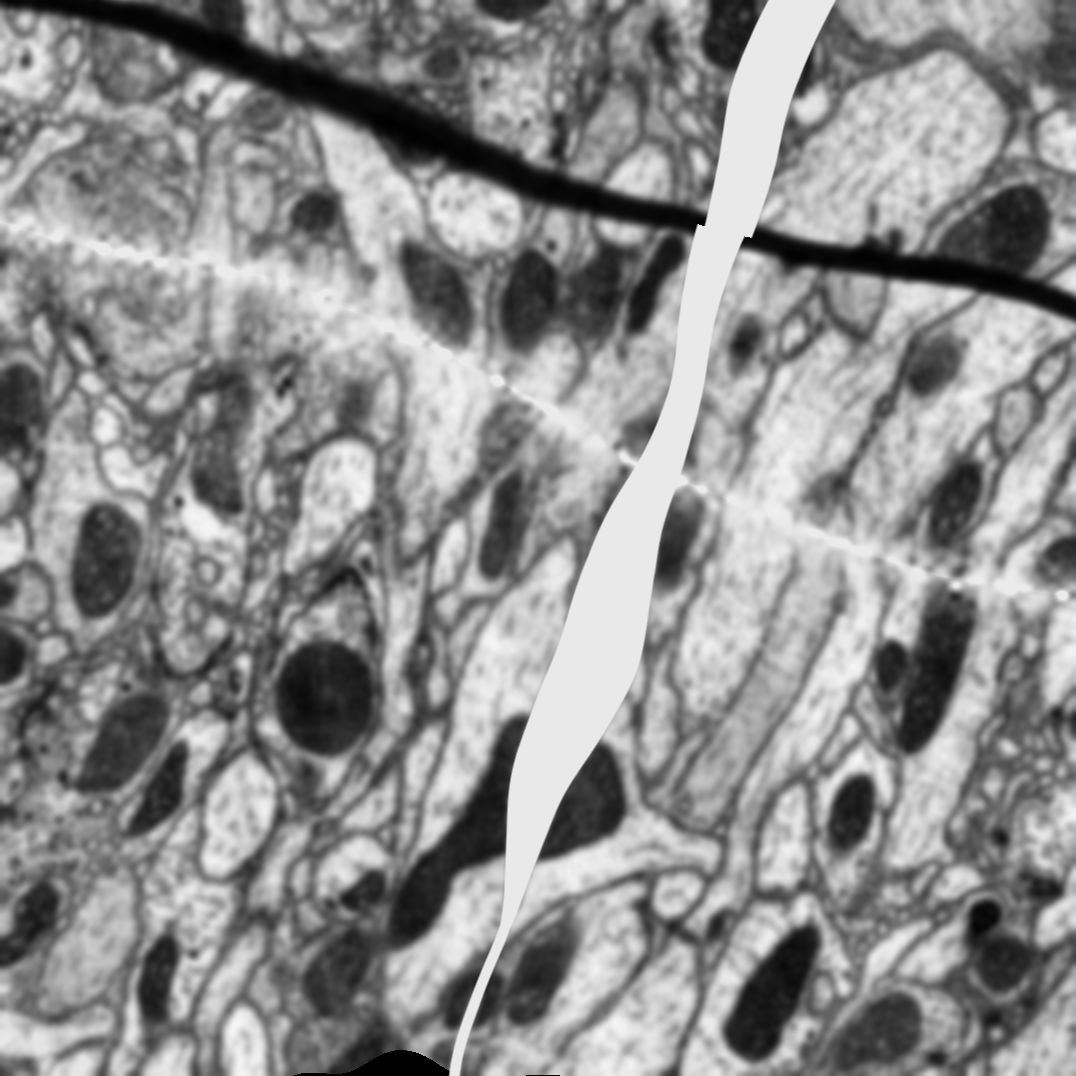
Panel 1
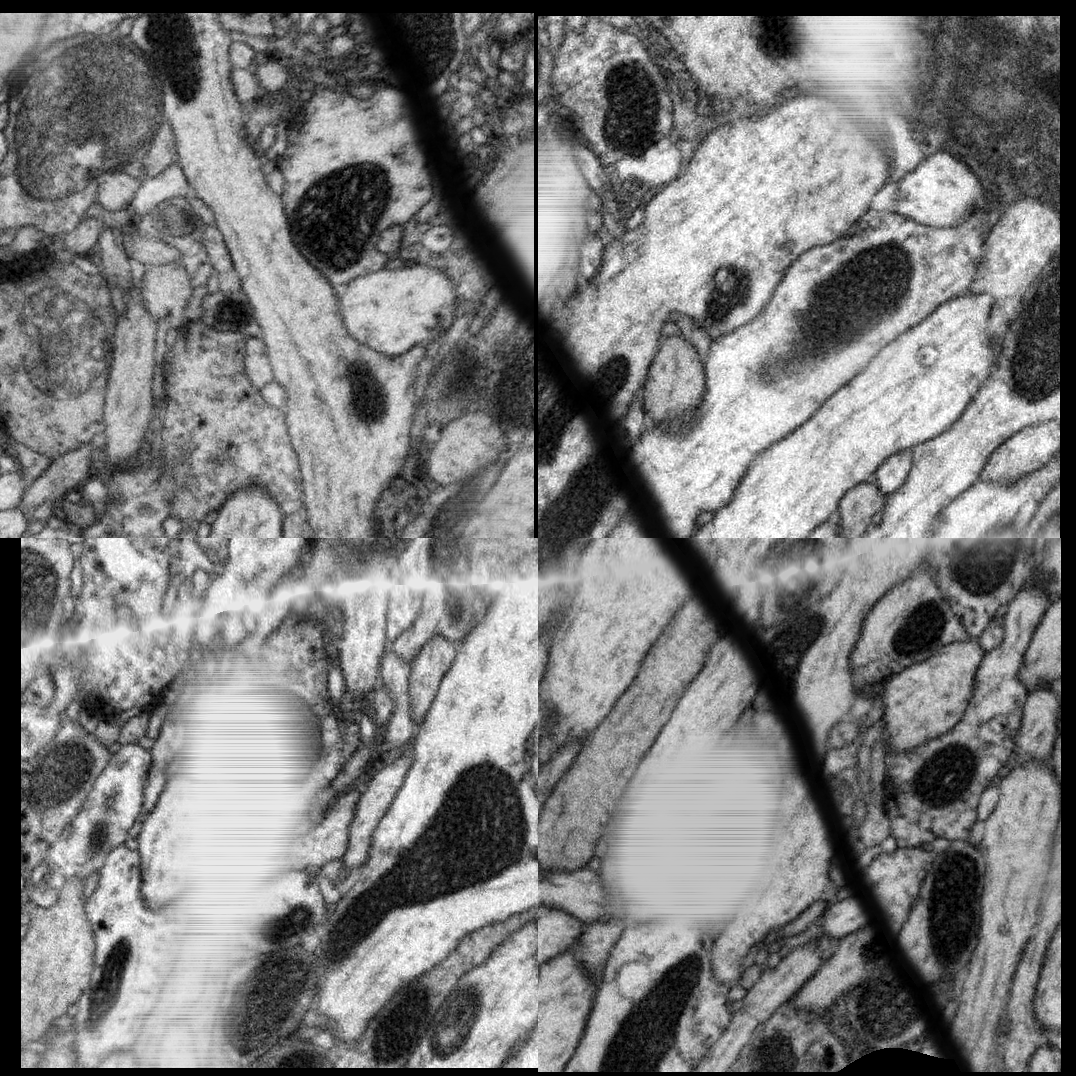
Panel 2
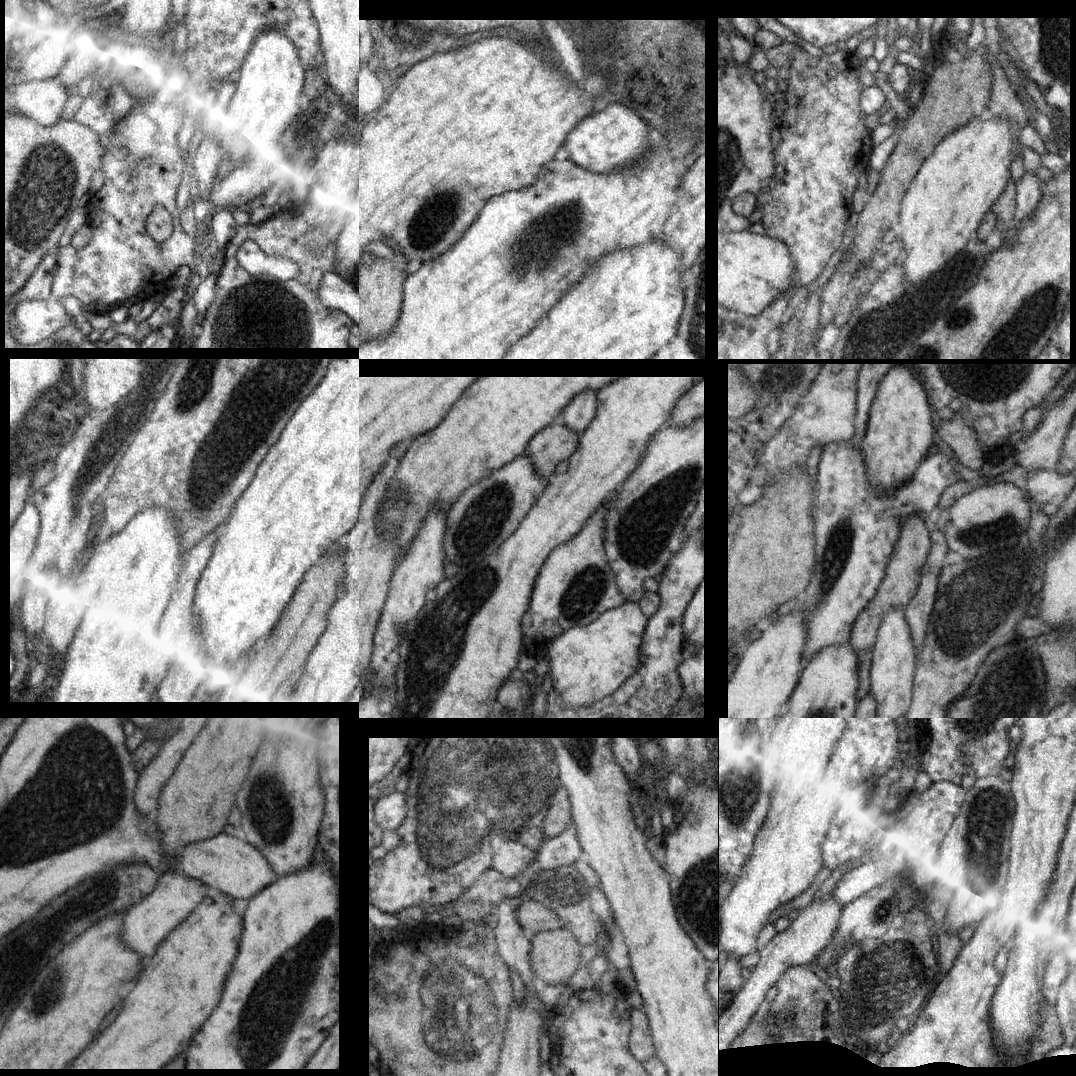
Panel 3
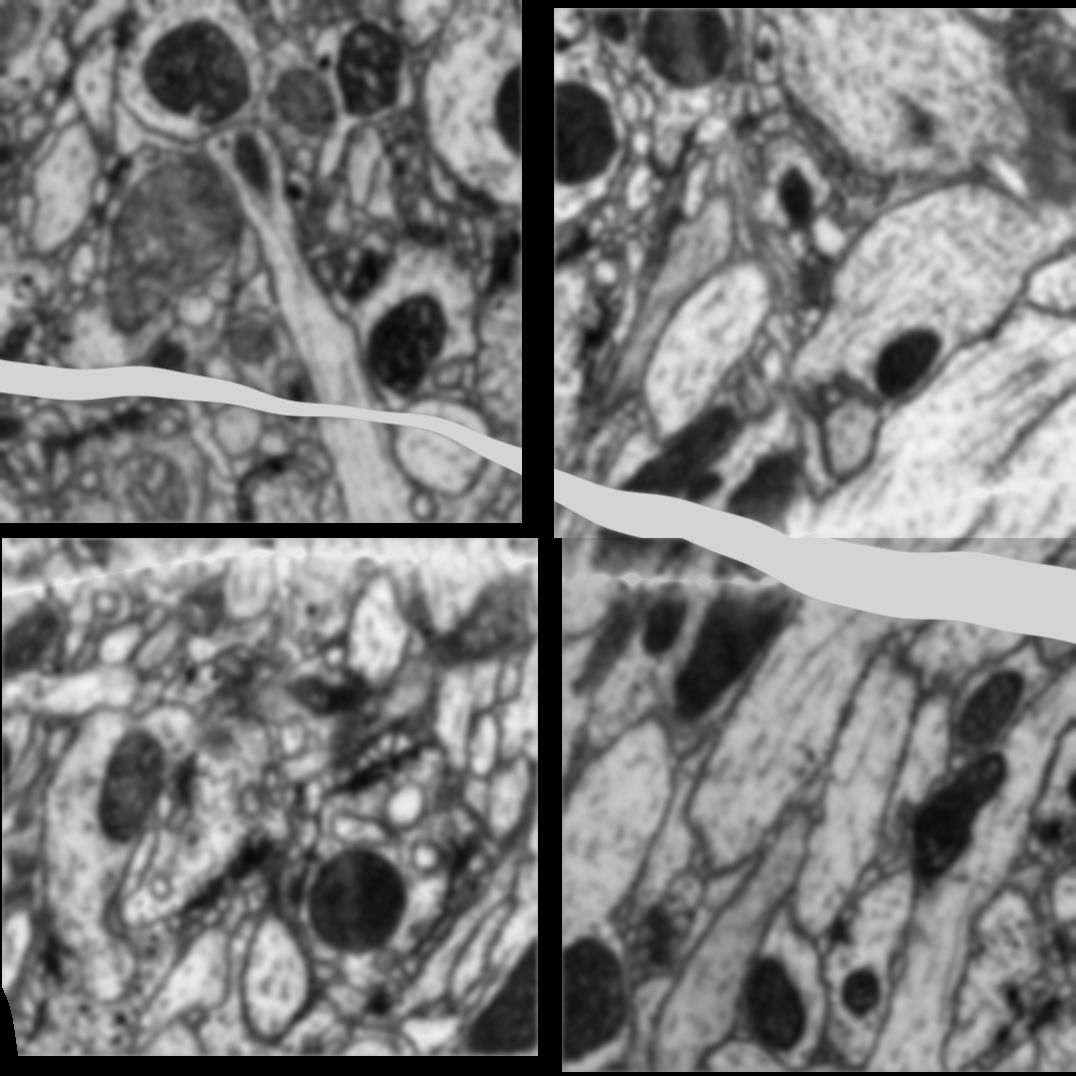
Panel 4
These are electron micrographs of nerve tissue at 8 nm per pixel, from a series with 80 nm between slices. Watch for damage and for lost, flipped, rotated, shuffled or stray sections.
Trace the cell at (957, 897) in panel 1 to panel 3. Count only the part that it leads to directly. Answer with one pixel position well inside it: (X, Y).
(857, 882)

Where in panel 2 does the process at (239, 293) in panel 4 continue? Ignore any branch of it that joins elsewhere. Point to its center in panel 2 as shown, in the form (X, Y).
(158, 189)

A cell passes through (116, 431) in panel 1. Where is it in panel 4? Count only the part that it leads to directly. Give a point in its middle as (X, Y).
(120, 646)

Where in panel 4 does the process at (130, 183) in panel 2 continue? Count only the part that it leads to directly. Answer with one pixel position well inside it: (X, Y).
(196, 310)

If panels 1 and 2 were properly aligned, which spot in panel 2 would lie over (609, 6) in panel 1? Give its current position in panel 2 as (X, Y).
(505, 89)

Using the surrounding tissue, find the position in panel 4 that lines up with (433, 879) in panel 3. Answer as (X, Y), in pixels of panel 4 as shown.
(125, 335)

